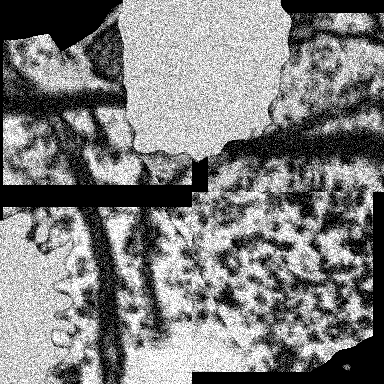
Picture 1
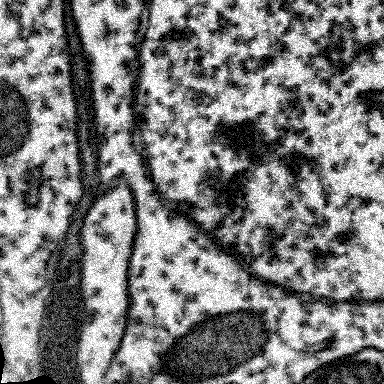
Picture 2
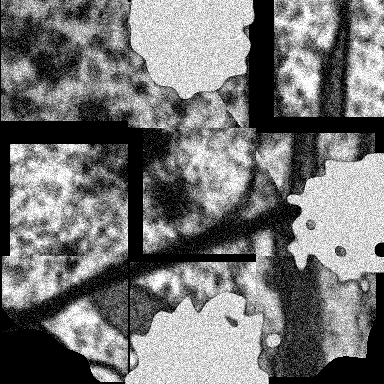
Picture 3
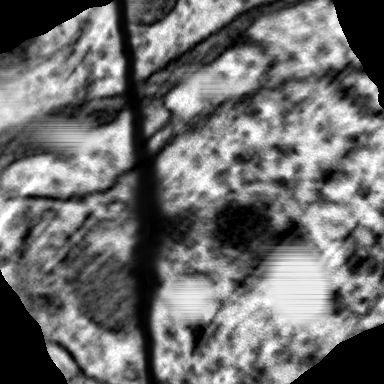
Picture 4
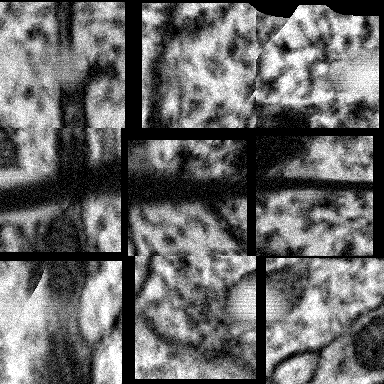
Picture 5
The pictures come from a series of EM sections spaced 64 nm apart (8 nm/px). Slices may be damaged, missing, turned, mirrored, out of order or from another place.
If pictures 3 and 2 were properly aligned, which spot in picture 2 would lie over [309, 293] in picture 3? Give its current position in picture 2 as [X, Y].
[53, 325]

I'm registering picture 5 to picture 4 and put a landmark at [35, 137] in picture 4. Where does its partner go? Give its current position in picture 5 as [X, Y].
[65, 288]

